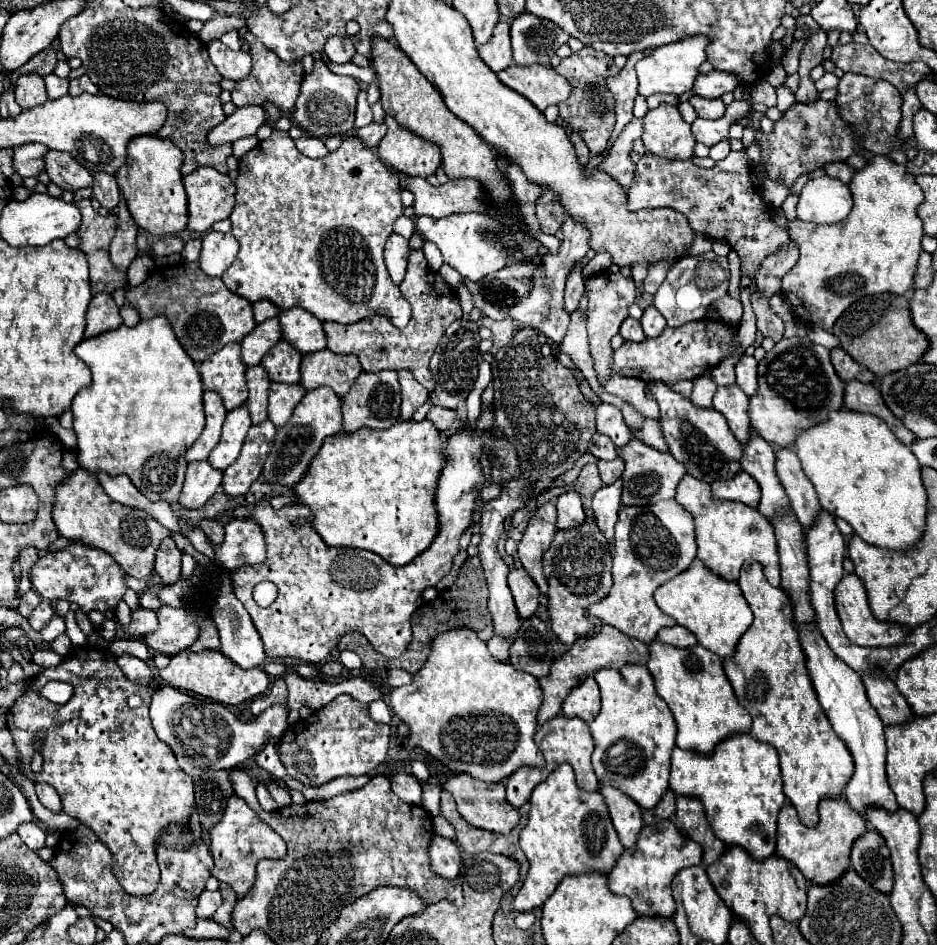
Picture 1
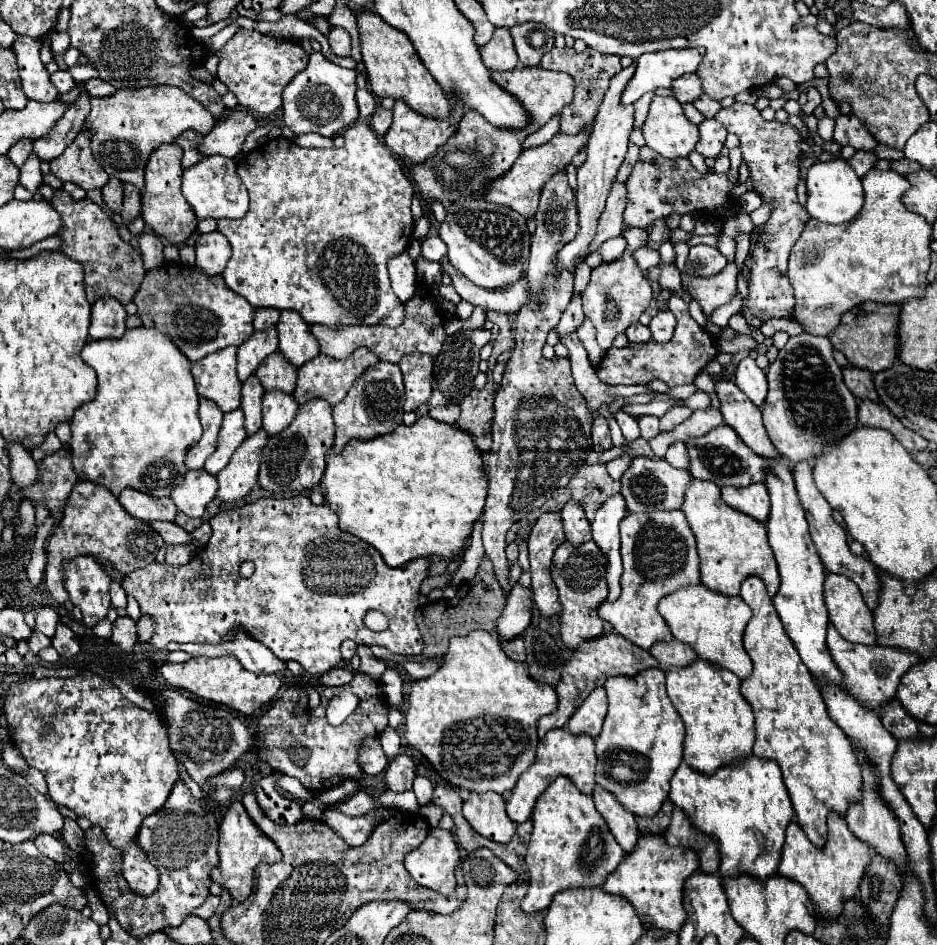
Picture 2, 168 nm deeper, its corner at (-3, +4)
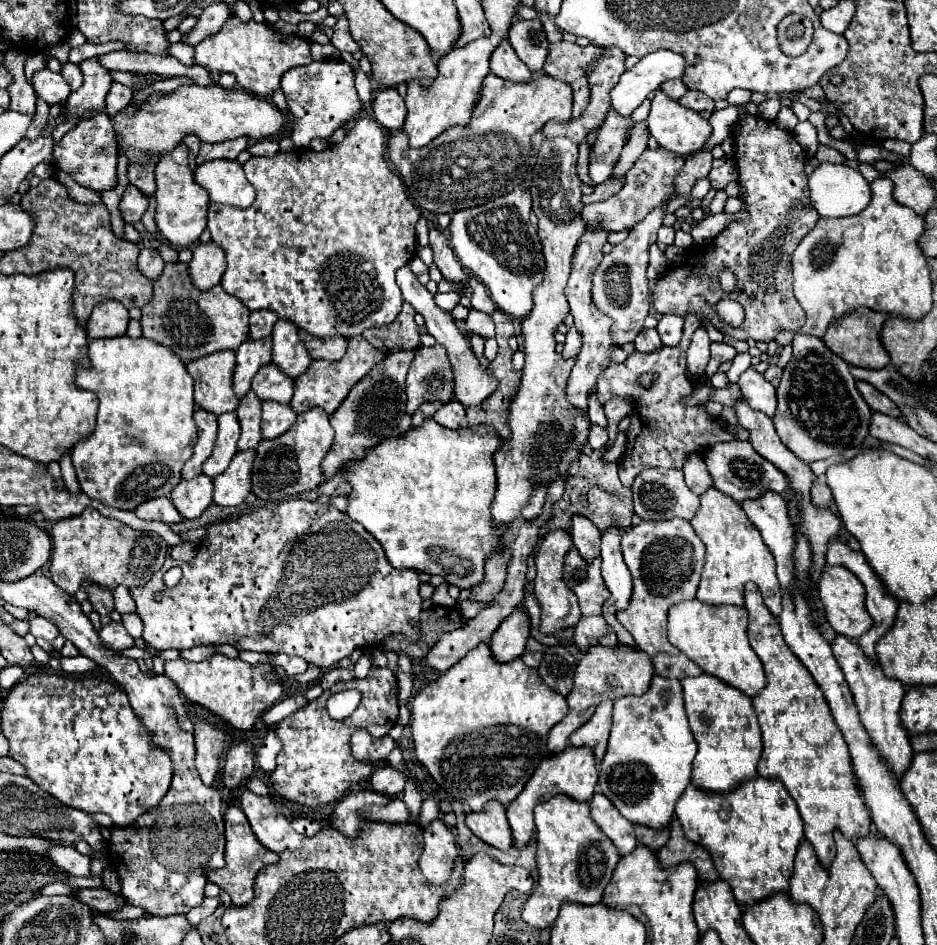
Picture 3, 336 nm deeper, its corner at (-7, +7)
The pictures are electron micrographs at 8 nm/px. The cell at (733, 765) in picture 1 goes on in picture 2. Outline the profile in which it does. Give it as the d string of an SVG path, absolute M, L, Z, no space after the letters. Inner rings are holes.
M752 755L732 767L722 767L714 775L698 773L682 763L672 777L670 799L690 817L696 829L718 841L720 879L740 875L768 879L776 875L786 827L794 821L794 809L776 761L762 761Z

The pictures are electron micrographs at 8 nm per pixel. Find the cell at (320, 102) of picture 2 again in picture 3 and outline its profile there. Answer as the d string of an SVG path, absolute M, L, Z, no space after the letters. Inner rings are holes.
M322 60L292 68L282 76L280 86L292 114L290 138L296 148L308 148L312 138L330 140L330 136L338 128L346 126L346 122L352 120L362 108L354 88L354 70L344 60Z

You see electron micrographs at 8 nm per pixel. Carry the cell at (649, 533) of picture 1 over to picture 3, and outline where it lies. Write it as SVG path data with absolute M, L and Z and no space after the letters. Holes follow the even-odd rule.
M670 518L660 522L642 520L638 526L624 530L622 554L628 570L632 572L634 592L626 610L618 610L618 622L632 634L636 646L648 656L658 652L680 652L666 638L666 612L672 604L696 596L700 572L704 566L704 544L696 536L688 520Z

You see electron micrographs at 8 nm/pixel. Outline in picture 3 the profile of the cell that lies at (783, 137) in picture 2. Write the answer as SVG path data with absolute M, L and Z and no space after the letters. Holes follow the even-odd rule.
M738 106L738 120L732 136L736 142L740 182L746 186L744 202L750 216L726 226L726 230L704 246L702 258L692 250L686 250L682 264L668 270L656 282L652 304L660 314L686 316L692 312L698 318L706 316L718 330L724 330L738 340L754 338L756 342L770 342L776 332L784 328L798 332L804 324L804 310L792 294L790 256L820 216L808 200L804 151L788 130L778 128L762 116L752 116L744 106ZM724 266L730 266L738 276L738 288L732 294L726 294L718 284L718 274ZM722 298L732 298L742 304L746 316L738 328L728 326L716 314L716 304Z

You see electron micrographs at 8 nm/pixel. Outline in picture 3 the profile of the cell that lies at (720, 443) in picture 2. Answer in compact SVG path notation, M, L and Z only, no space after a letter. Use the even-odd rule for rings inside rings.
M730 440L730 442L712 444L704 452L704 462L714 480L714 488L728 494L736 502L744 502L748 498L758 498L766 490L774 490L774 492L782 494L788 488L788 480L784 480L784 474L774 464L768 464L768 460L764 460L752 448L752 444L748 440Z

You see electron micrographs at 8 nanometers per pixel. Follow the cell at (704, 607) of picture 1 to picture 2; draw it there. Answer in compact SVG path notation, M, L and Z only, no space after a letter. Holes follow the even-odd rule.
M696 585L666 595L658 603L658 611L670 627L674 639L690 645L702 661L728 669L740 679L746 679L752 673L752 661L742 645L742 633L752 617L752 611L740 597L726 597L706 589L704 585Z

